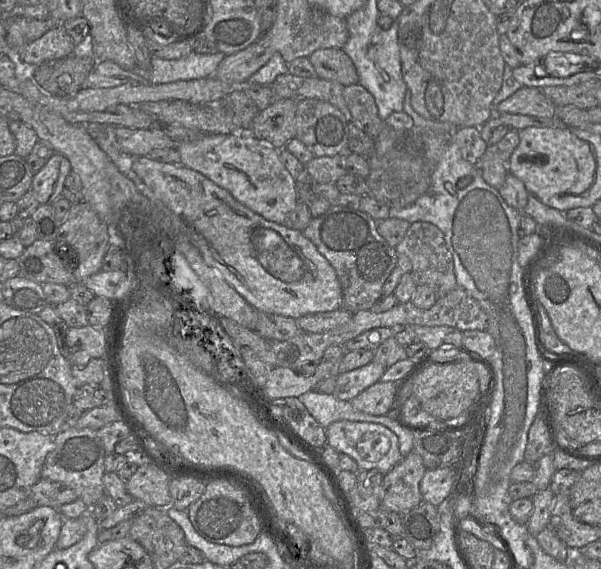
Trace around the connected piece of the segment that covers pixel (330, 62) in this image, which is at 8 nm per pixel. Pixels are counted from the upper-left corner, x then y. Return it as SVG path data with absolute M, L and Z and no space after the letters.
M341 48L319 49L309 56L317 76L343 86L357 84L359 76L351 58Z

